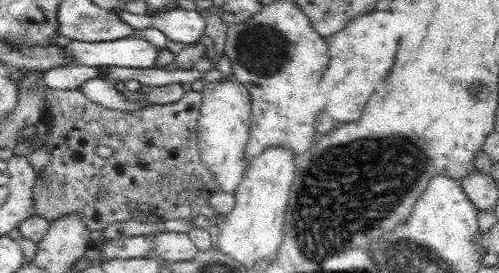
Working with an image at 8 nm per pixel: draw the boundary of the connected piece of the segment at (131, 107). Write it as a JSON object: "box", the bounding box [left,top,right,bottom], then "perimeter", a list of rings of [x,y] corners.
{"box":[79,78,149,113],"perimeter":[[[93,78],[85,81],[79,91],[91,102],[107,109],[117,109],[126,113],[139,113],[141,109],[145,109],[145,106],[149,106],[149,104],[133,103],[125,100],[123,95],[113,87],[112,83],[103,80],[103,78]]]}

